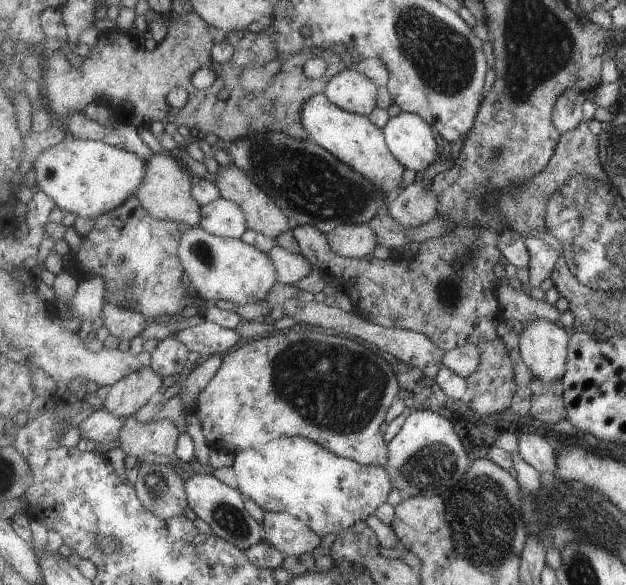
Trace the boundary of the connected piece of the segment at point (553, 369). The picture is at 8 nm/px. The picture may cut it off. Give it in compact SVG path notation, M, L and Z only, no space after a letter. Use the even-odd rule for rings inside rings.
M546 319L530 321L524 327L522 334L519 335L522 359L532 373L532 376L544 384L544 389L547 389L548 385L561 381L565 376L572 331L564 328L560 323L546 321Z

